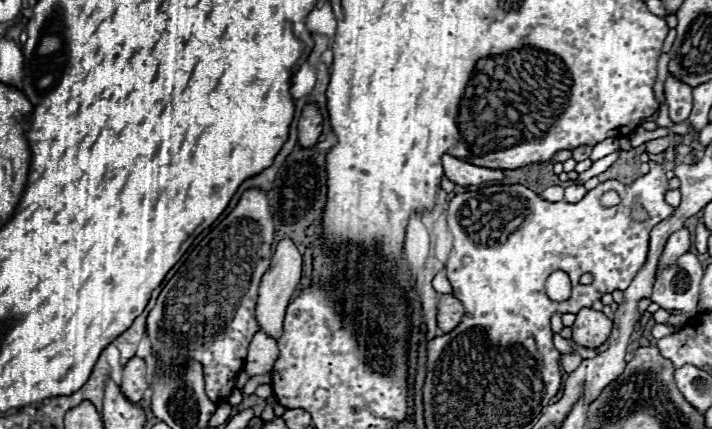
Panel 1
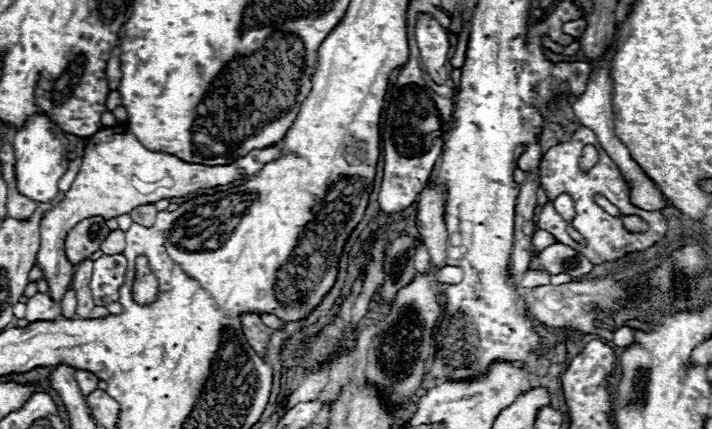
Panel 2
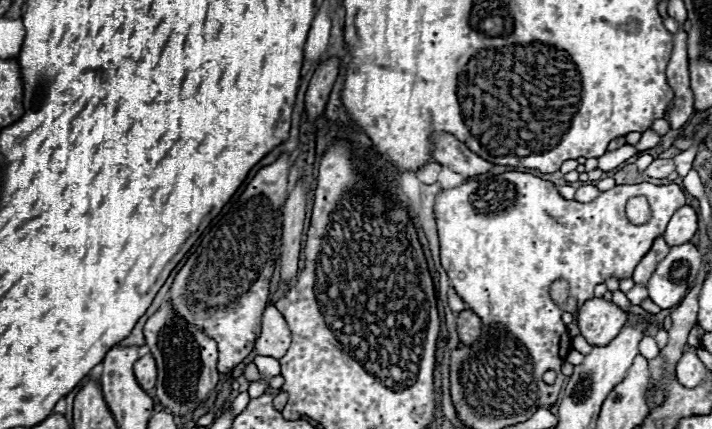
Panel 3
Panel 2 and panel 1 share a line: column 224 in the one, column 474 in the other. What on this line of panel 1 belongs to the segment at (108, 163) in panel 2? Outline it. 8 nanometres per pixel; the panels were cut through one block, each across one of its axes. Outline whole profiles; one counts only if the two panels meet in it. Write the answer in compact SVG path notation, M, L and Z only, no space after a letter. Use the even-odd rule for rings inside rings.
M450 154L442 156L442 164L444 164L444 174L458 186L470 186L470 184L480 184L480 182L504 178L504 174L500 170L474 166L474 164L468 164L464 160L458 160Z

